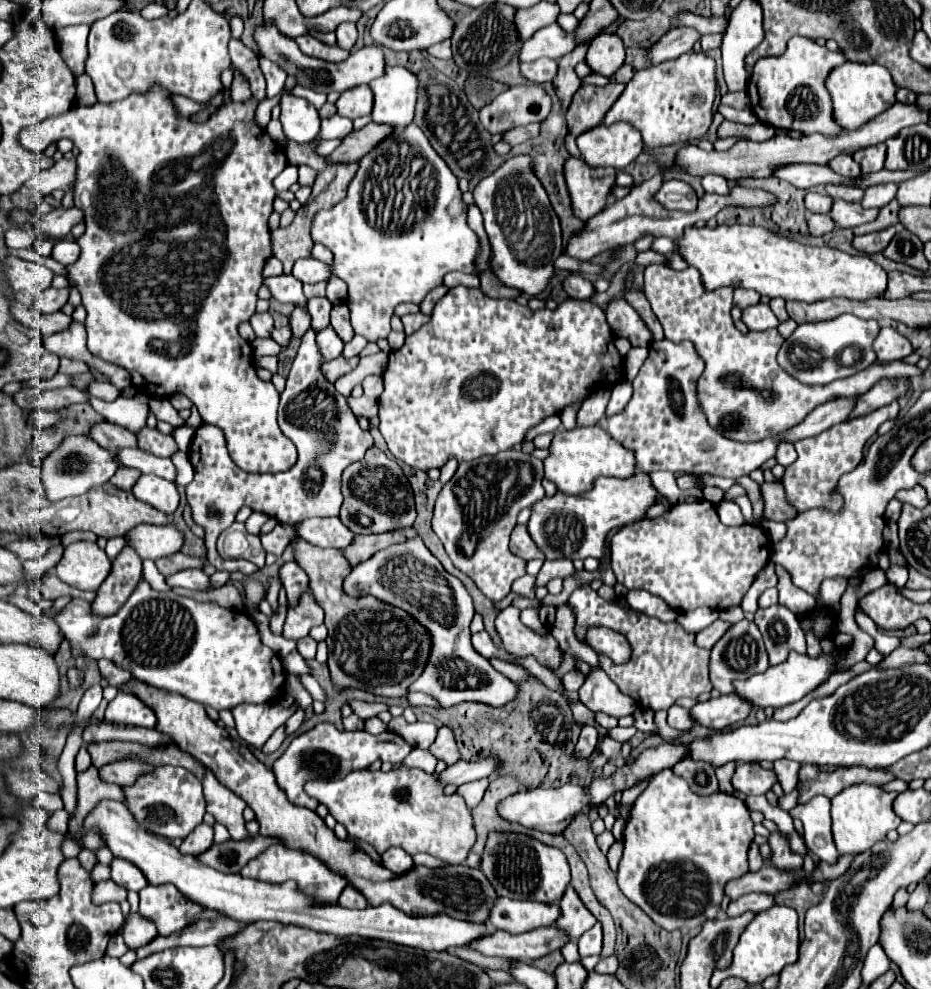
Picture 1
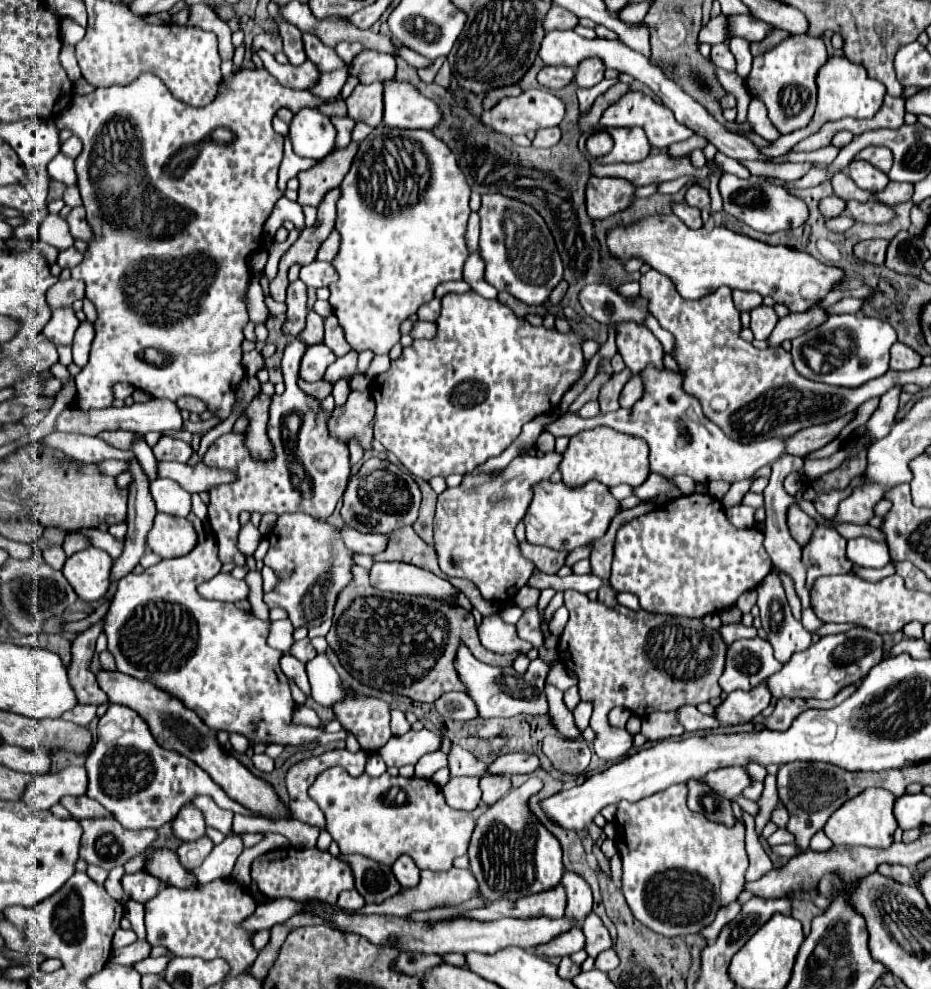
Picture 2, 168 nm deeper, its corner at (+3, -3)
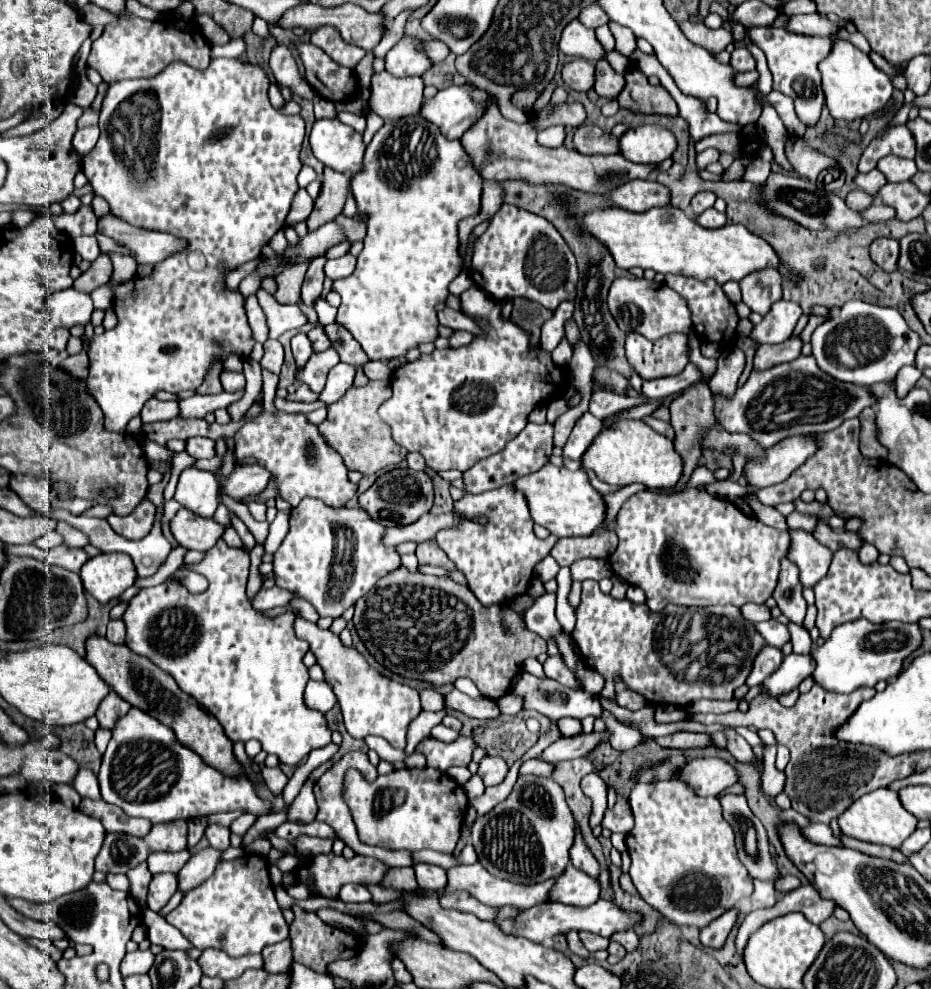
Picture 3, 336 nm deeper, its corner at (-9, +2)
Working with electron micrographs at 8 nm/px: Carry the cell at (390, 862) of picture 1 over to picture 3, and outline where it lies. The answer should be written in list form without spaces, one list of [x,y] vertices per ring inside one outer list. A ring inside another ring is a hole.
[[[418,862],[418,864],[414,866],[414,872],[416,872],[416,880],[418,880],[418,886],[420,886],[420,888],[440,890],[440,888],[444,888],[444,884],[446,884],[446,870],[440,868],[440,866]]]

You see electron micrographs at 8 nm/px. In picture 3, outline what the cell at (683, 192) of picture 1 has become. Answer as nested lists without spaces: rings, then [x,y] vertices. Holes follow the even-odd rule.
[[[708,208],[708,210],[702,212],[700,216],[696,216],[696,222],[698,222],[700,226],[704,226],[704,228],[720,228],[720,226],[726,224],[726,216],[720,214],[720,212],[714,210],[714,208]]]

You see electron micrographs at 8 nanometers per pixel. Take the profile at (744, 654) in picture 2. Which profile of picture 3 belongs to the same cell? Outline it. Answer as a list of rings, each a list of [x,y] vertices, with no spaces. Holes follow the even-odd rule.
[[[766,644],[758,656],[754,658],[754,664],[752,664],[752,670],[750,670],[750,676],[746,680],[746,686],[758,686],[762,680],[766,680],[768,676],[772,676],[772,672],[776,672],[780,668],[784,660],[784,654],[780,648],[776,646],[770,646]]]

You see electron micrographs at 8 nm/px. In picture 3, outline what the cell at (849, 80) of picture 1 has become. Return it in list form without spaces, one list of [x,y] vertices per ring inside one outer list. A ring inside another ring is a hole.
[[[838,40],[826,60],[818,64],[822,72],[822,88],[826,94],[826,104],[834,120],[856,120],[866,118],[882,110],[892,98],[894,86],[890,76],[872,64],[872,60],[846,40]]]

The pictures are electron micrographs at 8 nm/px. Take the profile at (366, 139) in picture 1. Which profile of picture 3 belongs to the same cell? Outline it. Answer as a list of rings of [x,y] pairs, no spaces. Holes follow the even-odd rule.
[[[324,168],[324,174],[322,174],[322,188],[320,188],[320,194],[314,202],[314,210],[312,214],[308,216],[306,224],[308,224],[308,230],[316,230],[318,226],[330,222],[334,216],[338,216],[344,208],[344,202],[350,194],[350,174],[342,174],[342,172],[336,172],[332,168]]]

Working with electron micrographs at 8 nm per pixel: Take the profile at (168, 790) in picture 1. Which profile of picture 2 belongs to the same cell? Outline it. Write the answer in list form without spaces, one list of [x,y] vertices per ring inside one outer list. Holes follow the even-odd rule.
[[[188,803],[180,809],[180,813],[172,821],[172,825],[174,825],[176,837],[180,837],[182,841],[196,841],[206,835],[206,825],[204,825],[202,813],[192,803]]]

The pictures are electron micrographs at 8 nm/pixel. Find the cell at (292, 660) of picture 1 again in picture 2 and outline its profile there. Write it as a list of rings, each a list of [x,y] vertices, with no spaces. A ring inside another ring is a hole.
[[[320,653],[310,663],[306,663],[306,673],[312,695],[320,705],[332,707],[332,703],[342,701],[346,697],[346,693],[340,687],[340,677],[326,653]]]

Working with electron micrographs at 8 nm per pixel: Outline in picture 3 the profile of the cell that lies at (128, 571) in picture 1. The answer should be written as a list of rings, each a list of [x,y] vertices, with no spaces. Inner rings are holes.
[[[110,692],[110,694],[100,702],[100,706],[98,706],[98,710],[96,710],[96,718],[98,718],[100,726],[112,728],[112,724],[116,722],[116,718],[122,716],[122,714],[126,714],[130,708],[132,708],[132,706],[130,706],[126,700],[122,700],[116,692]]]

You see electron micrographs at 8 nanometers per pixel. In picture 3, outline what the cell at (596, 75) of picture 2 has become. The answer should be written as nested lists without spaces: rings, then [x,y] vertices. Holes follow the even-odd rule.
[[[598,60],[596,62],[596,82],[594,82],[596,94],[610,100],[620,94],[622,86],[624,86],[624,76],[614,72],[608,60]]]

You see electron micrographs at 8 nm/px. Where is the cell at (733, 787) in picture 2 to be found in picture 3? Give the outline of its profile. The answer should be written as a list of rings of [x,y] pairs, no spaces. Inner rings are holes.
[[[700,758],[690,760],[680,774],[696,794],[700,796],[718,796],[734,782],[738,782],[738,772],[722,758]]]

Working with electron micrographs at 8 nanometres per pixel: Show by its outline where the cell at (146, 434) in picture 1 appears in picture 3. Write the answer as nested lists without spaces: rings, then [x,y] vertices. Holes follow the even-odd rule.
[[[194,436],[186,440],[186,452],[192,458],[214,458],[214,440],[210,438],[202,438],[202,436]]]

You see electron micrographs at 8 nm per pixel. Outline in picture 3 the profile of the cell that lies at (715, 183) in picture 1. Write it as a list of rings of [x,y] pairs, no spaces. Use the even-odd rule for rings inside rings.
[[[698,192],[692,198],[692,210],[694,210],[694,214],[698,216],[698,212],[704,212],[706,208],[712,208],[714,206],[714,200],[716,200],[716,194],[714,192]]]

